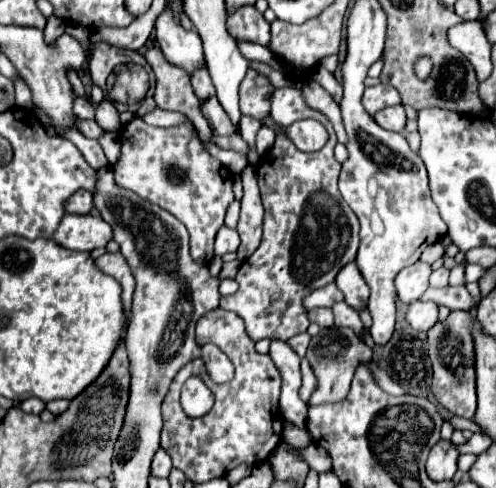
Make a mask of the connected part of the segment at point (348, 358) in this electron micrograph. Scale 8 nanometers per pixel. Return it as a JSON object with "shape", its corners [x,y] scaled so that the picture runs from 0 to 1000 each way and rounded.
{"shape":[[[659,670],[647,674],[635,691],[627,691],[623,715],[619,715],[619,736],[639,768],[643,781],[643,801],[631,805],[623,830],[631,826],[675,826],[688,822],[704,805],[704,789],[712,777],[712,764],[724,748],[724,740],[744,740],[748,736],[748,715],[720,695],[720,686],[704,670]]]}

